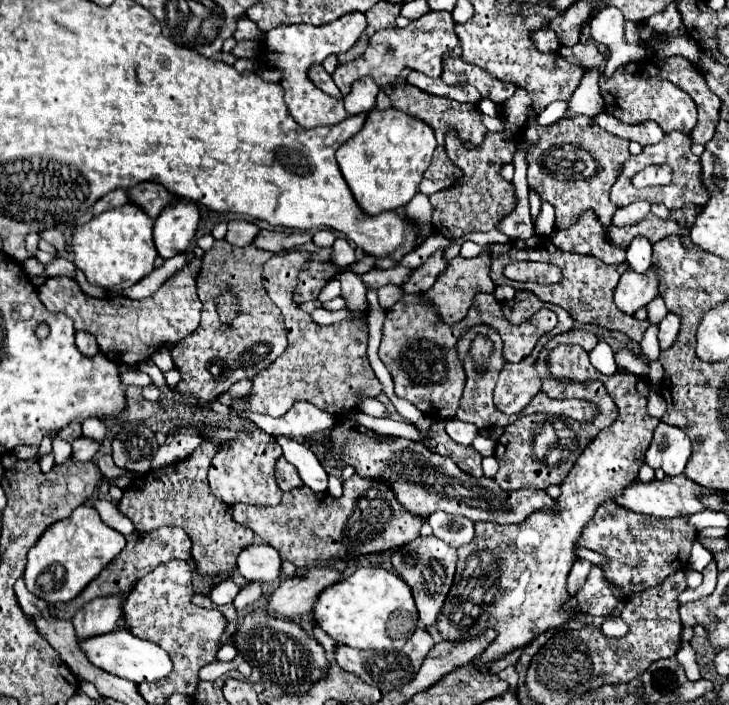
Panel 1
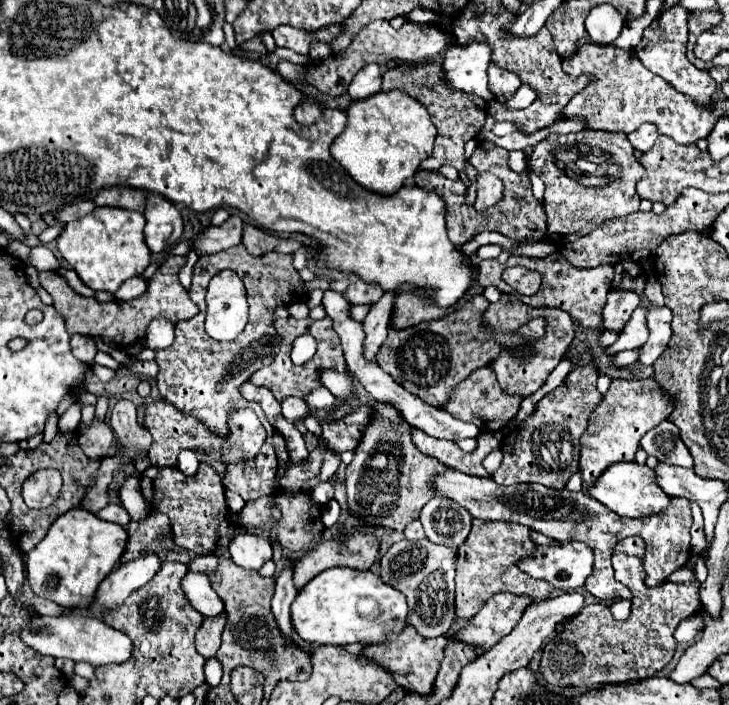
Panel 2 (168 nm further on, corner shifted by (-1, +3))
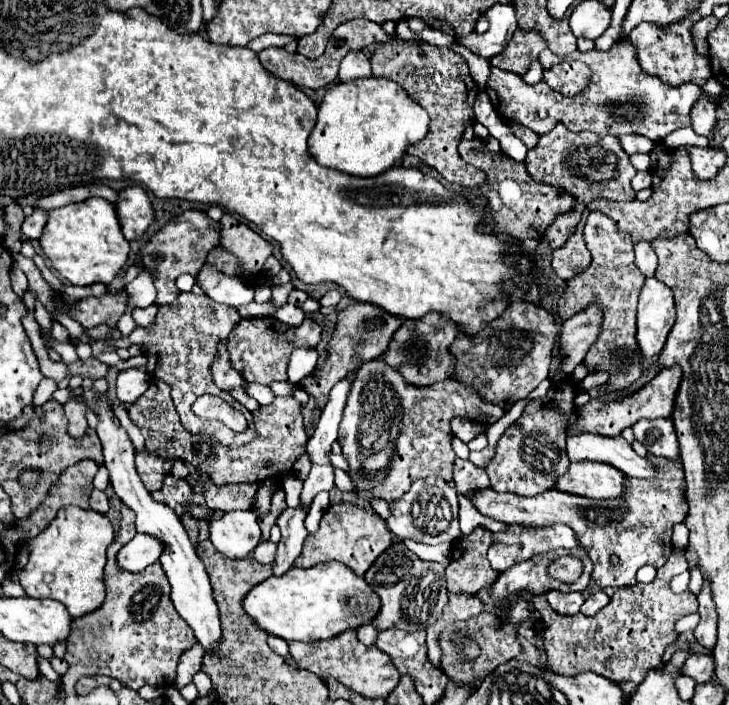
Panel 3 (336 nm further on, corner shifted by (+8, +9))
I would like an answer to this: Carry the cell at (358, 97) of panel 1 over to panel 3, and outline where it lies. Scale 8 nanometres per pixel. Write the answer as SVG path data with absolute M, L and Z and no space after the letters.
M362 50L346 54L346 58L340 64L338 78L342 82L350 82L350 80L356 80L356 78L368 78L368 76L372 76L368 56Z

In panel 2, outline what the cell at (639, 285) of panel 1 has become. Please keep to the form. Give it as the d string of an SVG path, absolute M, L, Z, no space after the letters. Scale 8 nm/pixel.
M611 290L603 308L603 322L607 330L623 330L641 298L633 290Z

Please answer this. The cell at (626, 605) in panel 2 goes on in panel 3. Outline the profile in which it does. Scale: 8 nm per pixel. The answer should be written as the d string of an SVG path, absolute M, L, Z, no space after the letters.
M596 592L596 594L592 594L592 596L582 604L580 612L586 614L586 616L594 616L594 614L596 614L600 608L604 608L608 602L610 602L610 598L608 598L604 592Z

